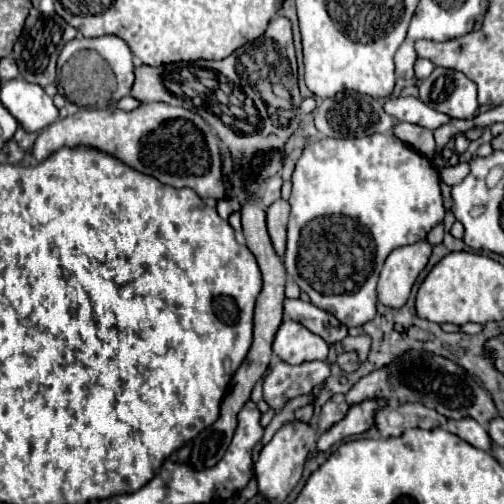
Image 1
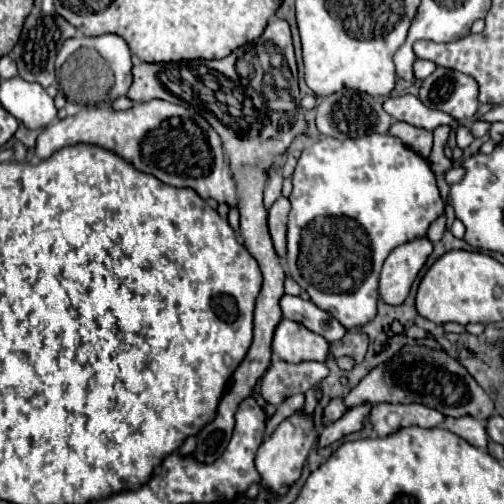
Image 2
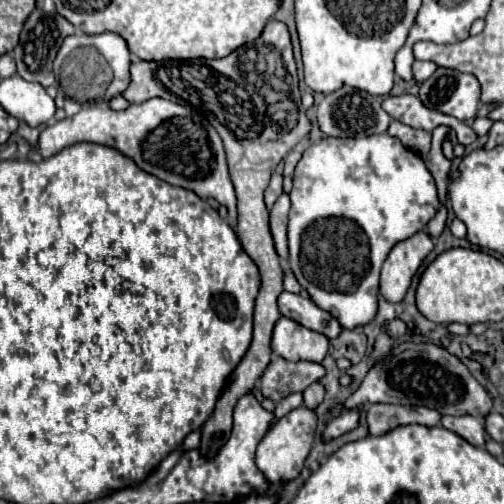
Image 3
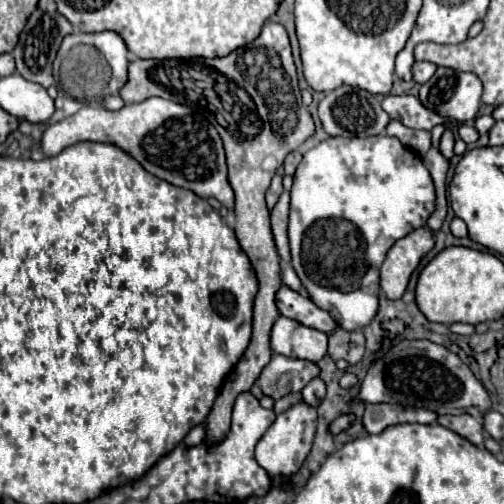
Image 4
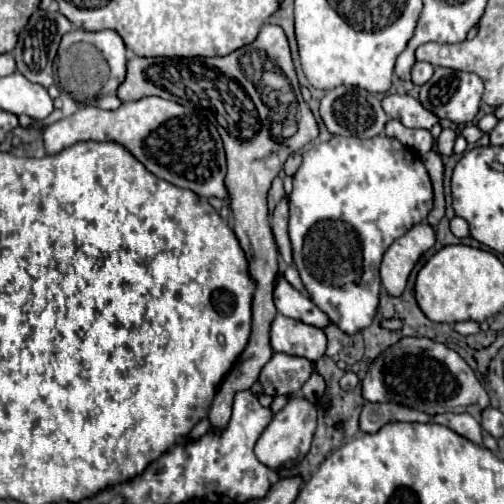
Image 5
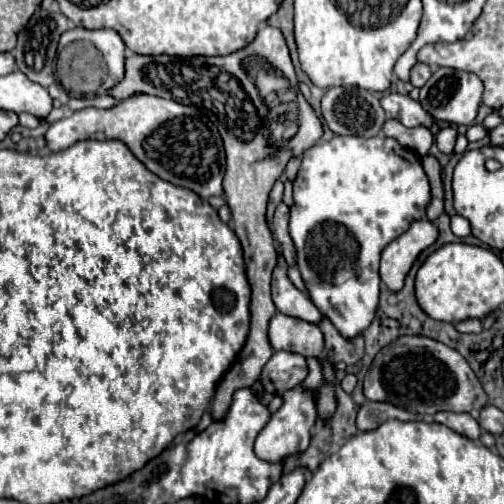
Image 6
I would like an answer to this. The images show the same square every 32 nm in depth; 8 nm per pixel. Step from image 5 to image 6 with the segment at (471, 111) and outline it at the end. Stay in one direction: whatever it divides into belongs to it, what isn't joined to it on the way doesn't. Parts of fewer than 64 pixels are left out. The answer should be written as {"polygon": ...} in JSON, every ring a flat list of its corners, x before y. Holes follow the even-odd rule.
{"polygon":[[436,68,430,80,420,88,420,104,436,120,470,126,478,114,478,106,482,102,482,90,484,90,482,80,472,72,462,72,454,68]]}

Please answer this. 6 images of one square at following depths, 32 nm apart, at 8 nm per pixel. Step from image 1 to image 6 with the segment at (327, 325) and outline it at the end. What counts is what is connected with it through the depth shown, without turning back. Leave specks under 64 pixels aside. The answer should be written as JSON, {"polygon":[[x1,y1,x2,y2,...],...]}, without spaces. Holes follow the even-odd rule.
{"polygon":[[278,248,278,266,272,278,272,300,278,308,278,312,292,316,292,318,300,318,306,320,310,324,320,324,326,316,314,306,314,302,302,294,298,288,294,288,294,284,288,280,286,276,286,264,284,258,280,256,280,248]]}

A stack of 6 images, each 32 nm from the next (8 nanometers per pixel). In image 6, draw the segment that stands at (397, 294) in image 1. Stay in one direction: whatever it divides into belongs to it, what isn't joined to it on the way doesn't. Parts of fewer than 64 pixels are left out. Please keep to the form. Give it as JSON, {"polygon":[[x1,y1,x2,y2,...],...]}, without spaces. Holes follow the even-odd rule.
{"polygon":[[416,220,404,232,398,236,388,248,382,252,380,260,380,278,388,286,390,292,400,292,404,288,404,280,420,256,422,250,432,246,438,238,438,230,430,220]]}

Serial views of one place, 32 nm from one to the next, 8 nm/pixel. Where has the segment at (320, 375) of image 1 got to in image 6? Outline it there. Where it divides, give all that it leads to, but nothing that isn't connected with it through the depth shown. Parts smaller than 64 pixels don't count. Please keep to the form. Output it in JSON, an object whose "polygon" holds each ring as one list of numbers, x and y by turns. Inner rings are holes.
{"polygon":[[274,352,266,362,260,382,266,392,282,394,294,388,300,388,308,376,308,364,304,356,290,352]]}

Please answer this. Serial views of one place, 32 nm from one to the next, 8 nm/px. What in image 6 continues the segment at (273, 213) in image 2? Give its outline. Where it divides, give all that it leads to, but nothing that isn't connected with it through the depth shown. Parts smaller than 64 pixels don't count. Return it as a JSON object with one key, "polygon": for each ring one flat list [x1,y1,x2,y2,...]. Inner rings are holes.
{"polygon":[[280,202,280,204,276,206,274,218,272,218,272,232,274,232,276,242,278,242,280,248,282,248,282,256,284,256,284,260,286,260,286,264,292,266,294,260,296,260,296,252,294,252,294,248,292,248,292,238,290,238,290,234,288,234,288,212,290,212,290,210,288,210,288,206,286,206,284,202]]}

